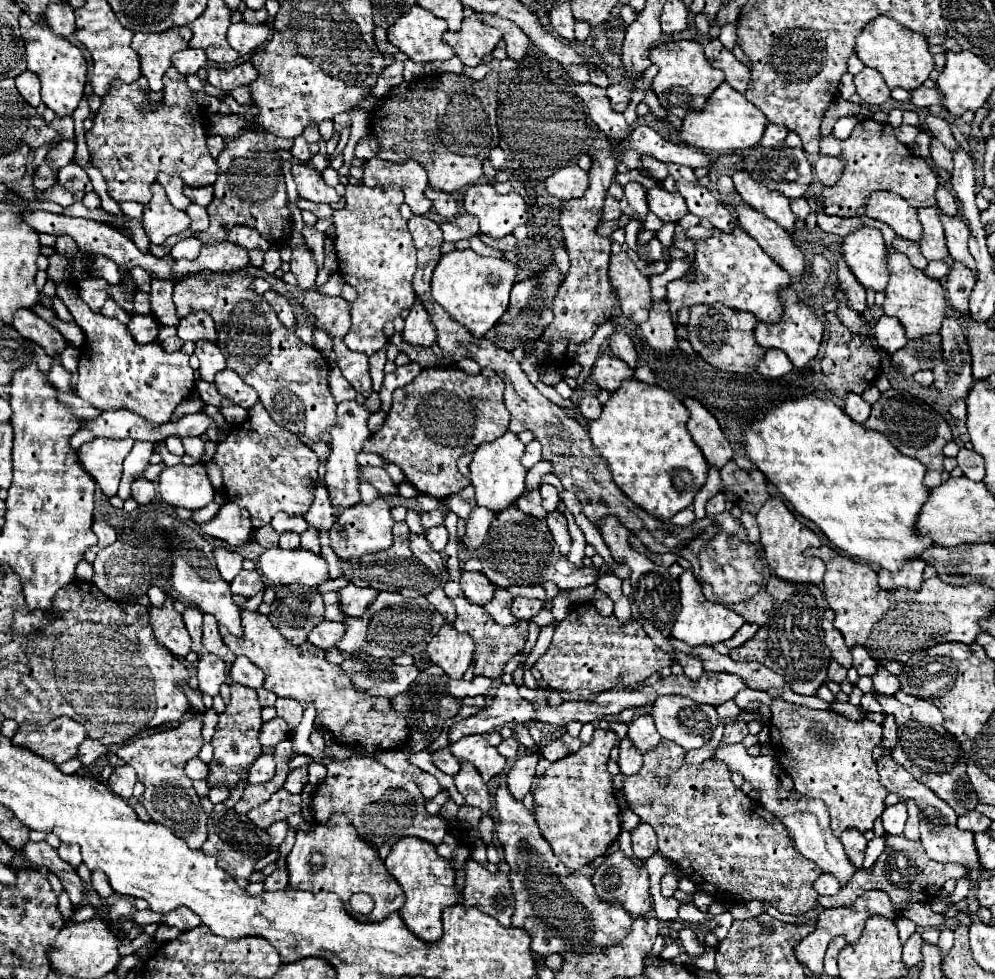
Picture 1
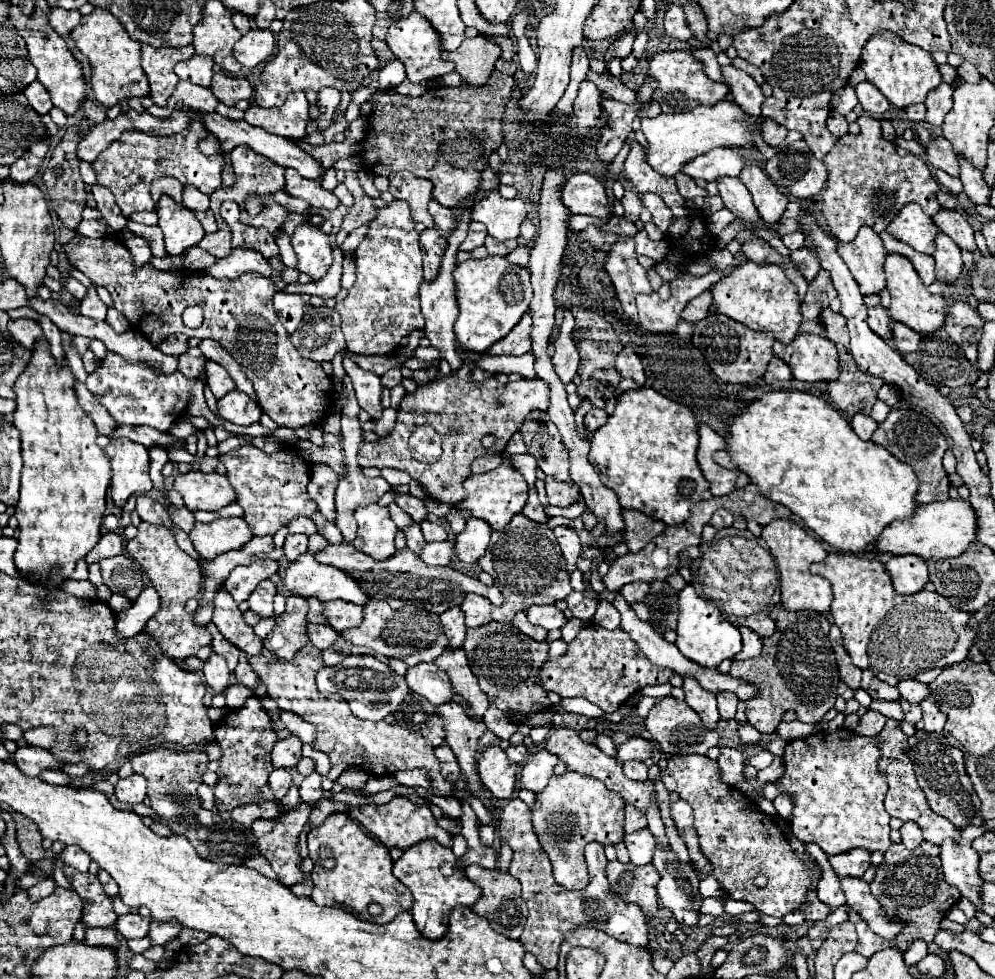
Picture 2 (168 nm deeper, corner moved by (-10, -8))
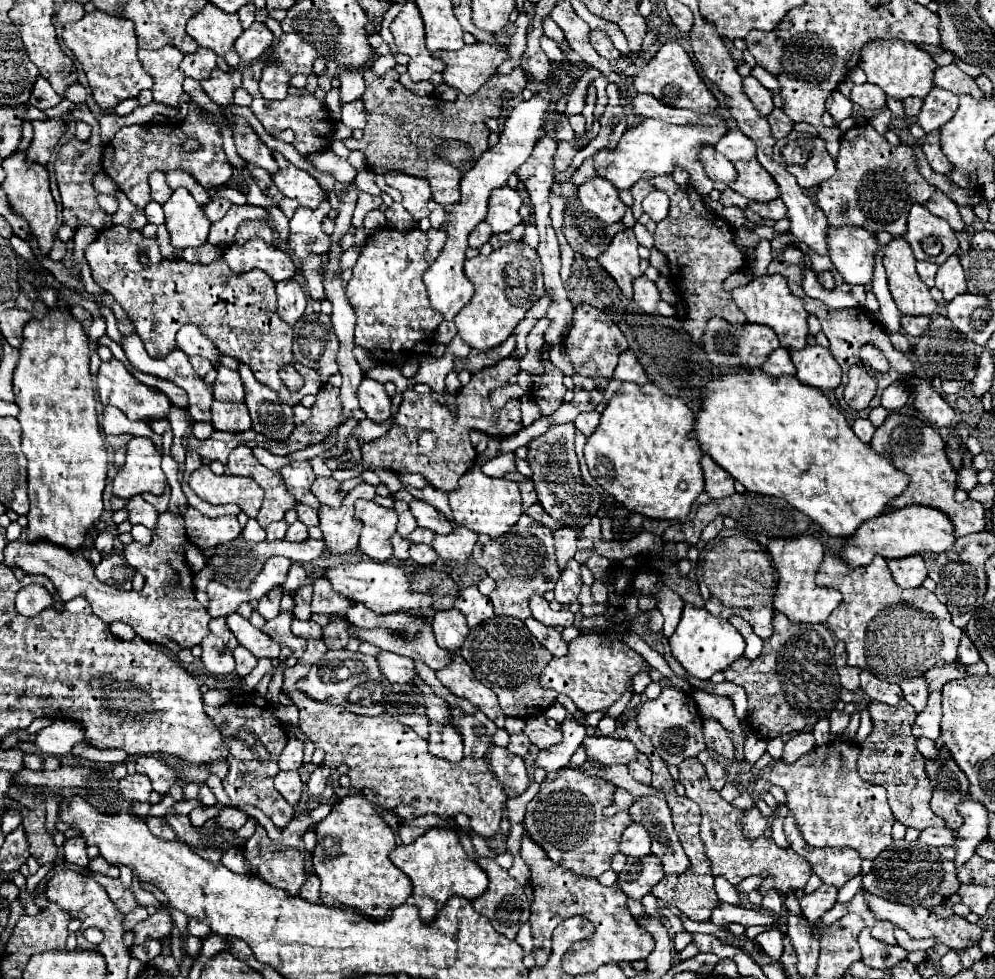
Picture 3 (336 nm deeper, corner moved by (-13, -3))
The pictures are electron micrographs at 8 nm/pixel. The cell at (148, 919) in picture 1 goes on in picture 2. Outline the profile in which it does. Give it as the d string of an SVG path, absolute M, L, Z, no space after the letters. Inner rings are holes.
M125 914L119 918L119 934L123 938L143 938L149 930L149 916L141 914Z

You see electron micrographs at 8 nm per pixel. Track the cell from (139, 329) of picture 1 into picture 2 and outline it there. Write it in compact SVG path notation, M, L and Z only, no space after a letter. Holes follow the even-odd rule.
M175 334L175 336L169 336L167 342L159 344L157 346L163 354L173 354L173 356L181 356L187 348L189 348L189 338L185 334Z

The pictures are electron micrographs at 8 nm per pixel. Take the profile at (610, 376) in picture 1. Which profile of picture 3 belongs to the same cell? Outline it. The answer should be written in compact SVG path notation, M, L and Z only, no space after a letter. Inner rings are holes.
M580 303L574 309L574 319L572 327L564 339L564 349L576 369L572 381L574 381L574 399L570 403L562 403L550 419L554 423L572 423L580 413L584 411L594 411L600 401L604 401L604 389L612 381L614 369L618 365L618 355L628 349L628 341L618 329L618 325L610 319L604 319L606 313L600 309Z

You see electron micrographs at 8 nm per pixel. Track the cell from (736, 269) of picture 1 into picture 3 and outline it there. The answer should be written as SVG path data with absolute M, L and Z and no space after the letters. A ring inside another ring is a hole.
M762 275L762 277L754 277L748 285L744 287L736 287L732 291L734 303L738 305L738 309L746 315L748 323L760 323L760 325L768 325L776 331L776 335L780 337L780 345L786 349L802 349L806 345L806 337L808 337L808 323L806 323L806 309L800 301L800 297L792 295L788 289L788 283L782 275Z

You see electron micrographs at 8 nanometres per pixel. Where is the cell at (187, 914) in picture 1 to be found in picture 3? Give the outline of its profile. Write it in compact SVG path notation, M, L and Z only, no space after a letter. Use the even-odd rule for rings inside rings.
M162 905L154 915L150 915L146 921L140 921L134 927L134 945L142 945L150 939L164 939L172 933L172 915L166 905Z

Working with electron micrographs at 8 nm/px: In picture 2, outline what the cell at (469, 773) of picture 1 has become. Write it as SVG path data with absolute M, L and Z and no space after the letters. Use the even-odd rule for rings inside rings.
M447 702L435 706L435 714L443 720L445 730L445 742L451 746L451 750L457 756L457 762L463 770L463 774L469 780L469 788L473 794L477 794L483 802L489 802L487 790L481 786L481 780L477 776L475 768L475 754L477 754L477 742L485 732L485 726L479 718L471 718L465 714L465 710L457 702Z

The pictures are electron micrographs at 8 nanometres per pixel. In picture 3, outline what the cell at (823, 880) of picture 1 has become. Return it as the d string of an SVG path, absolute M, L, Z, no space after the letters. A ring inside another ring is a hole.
M822 885L822 887L816 889L814 893L804 895L804 901L800 901L802 913L806 913L806 919L810 921L813 936L817 940L820 940L821 935L814 926L814 923L816 923L828 909L832 909L832 905L836 903L836 897L838 897L838 889L834 889L834 885Z

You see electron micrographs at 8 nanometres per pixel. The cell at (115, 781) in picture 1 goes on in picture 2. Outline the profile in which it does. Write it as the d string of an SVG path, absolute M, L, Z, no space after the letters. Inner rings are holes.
M131 774L129 778L123 778L115 784L115 796L121 802L139 804L145 800L145 788L147 788L147 780L141 774Z

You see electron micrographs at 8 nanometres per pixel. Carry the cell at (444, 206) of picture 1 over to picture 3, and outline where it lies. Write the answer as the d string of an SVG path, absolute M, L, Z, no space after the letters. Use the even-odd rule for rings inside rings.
M430 199L428 201L428 209L430 209L430 223L432 223L432 227L434 229L442 229L442 225L444 225L444 221L446 221L446 211L444 211L444 207L440 205L440 203L436 203L434 199Z

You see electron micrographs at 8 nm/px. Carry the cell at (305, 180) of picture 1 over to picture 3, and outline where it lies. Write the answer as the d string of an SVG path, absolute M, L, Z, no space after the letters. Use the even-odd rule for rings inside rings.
M274 153L274 159L278 161L280 171L274 173L272 179L284 197L296 199L302 207L310 209L316 209L322 201L326 201L326 191L310 173L294 167L282 153Z

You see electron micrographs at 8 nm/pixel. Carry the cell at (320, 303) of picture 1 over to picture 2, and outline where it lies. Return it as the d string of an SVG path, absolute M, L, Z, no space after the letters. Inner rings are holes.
M307 306L301 326L291 334L291 342L303 358L317 364L331 362L333 356L345 348L339 314L327 310L327 306Z

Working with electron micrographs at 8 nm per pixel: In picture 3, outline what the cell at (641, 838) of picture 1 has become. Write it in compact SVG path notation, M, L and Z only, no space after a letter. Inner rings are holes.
M632 823L626 827L620 841L620 853L632 855L632 857L650 855L650 835L646 833L644 825Z

